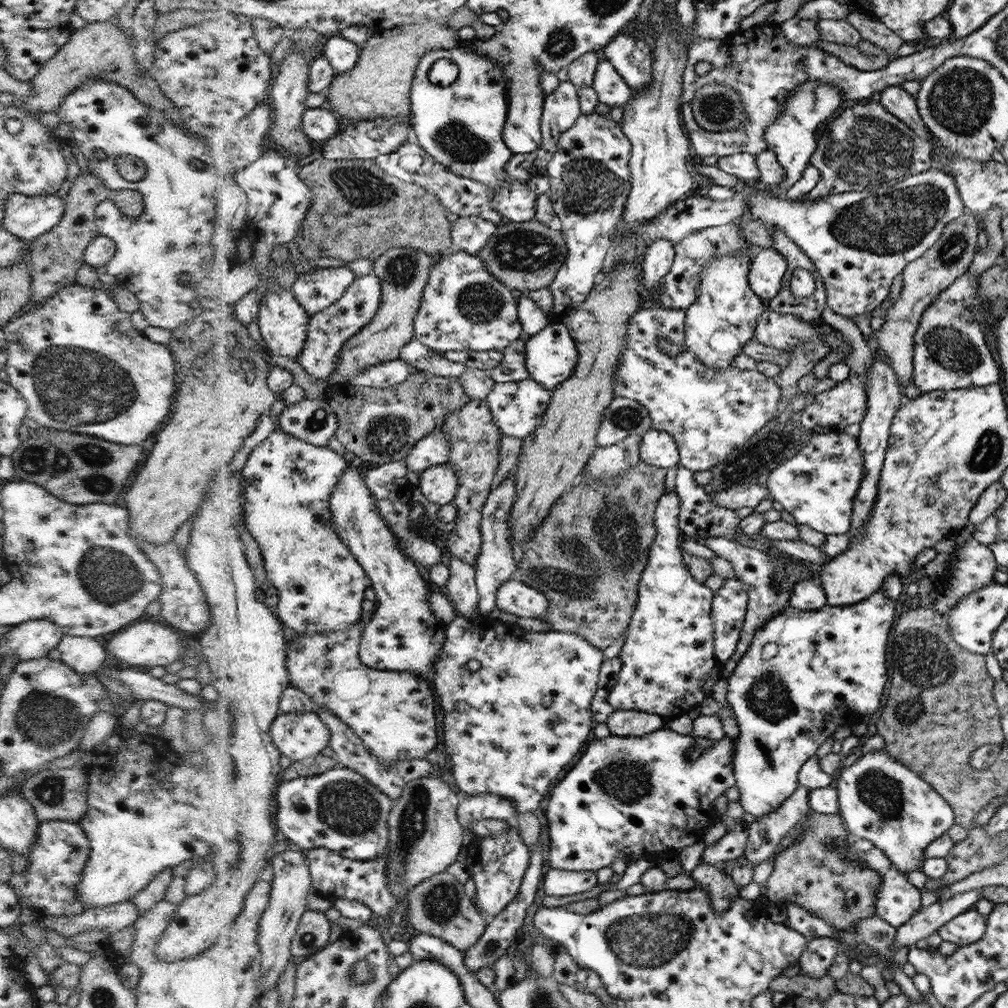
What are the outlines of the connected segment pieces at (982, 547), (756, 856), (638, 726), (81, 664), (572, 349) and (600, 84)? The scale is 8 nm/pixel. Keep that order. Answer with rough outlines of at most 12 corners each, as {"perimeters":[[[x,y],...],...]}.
{"perimeters":[[[966,541],[936,575],[932,608],[946,617],[1000,568],[989,545]],[[800,787],[781,808],[748,824],[743,856],[750,868],[766,862],[782,838],[811,812]],[[614,711],[606,721],[611,735],[642,737],[665,726],[647,712]],[[65,634],[61,661],[78,674],[96,673],[108,656],[100,638]],[[564,322],[525,337],[529,379],[549,391],[580,360]],[[598,63],[592,87],[599,102],[624,108],[633,90],[614,65]]]}

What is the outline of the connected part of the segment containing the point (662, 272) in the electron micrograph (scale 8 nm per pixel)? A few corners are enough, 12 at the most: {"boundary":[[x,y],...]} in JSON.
{"boundary":[[666,239],[646,248],[641,282],[652,293],[670,273],[676,250]]}

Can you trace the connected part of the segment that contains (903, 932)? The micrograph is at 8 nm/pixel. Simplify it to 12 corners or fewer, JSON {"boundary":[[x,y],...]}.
{"boundary":[[981,888],[938,899],[897,928],[893,948],[915,946],[972,908]]}

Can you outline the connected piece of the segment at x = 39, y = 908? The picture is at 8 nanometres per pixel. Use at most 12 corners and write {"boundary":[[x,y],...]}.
{"boundary":[[40,821],[9,885],[40,917],[73,917],[91,847],[79,823]]}

